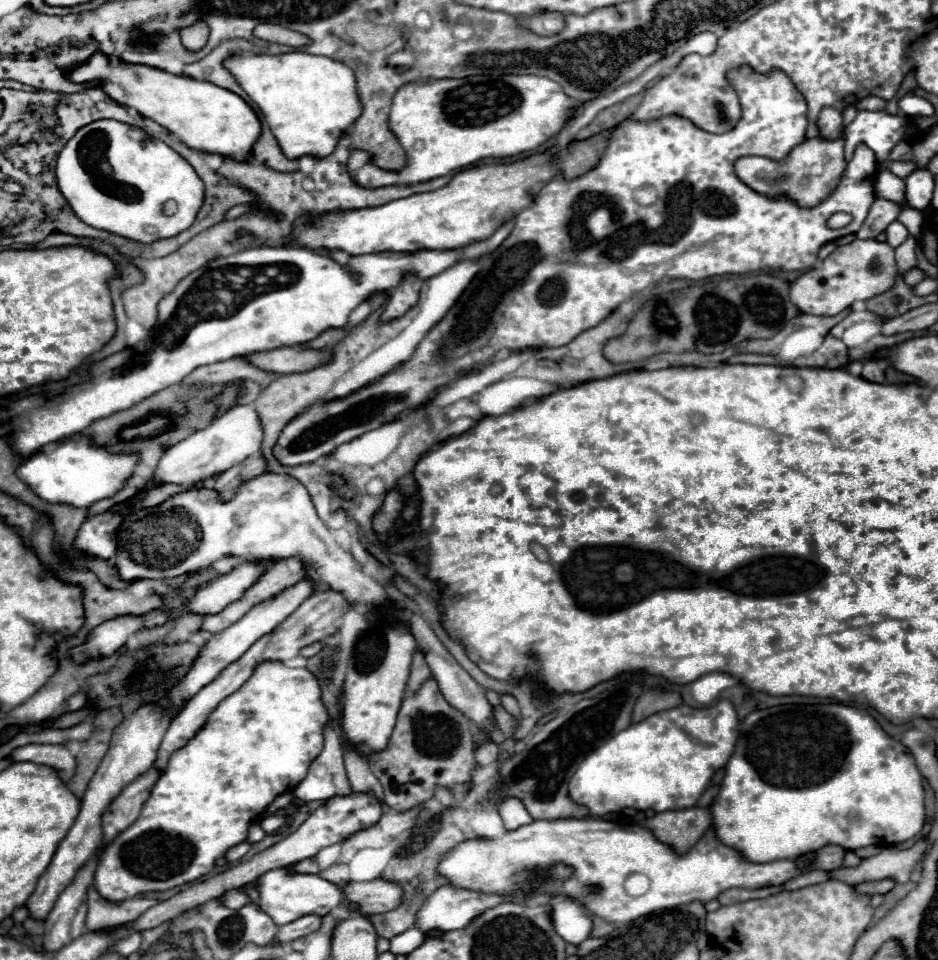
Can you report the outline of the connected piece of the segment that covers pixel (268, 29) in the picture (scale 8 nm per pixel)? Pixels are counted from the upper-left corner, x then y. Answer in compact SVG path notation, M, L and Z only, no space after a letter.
M257 24L253 28L253 36L267 40L267 42L287 44L287 46L293 46L293 48L301 48L305 44L311 44L309 36L295 32L295 30L289 30L285 26L279 26L279 24Z

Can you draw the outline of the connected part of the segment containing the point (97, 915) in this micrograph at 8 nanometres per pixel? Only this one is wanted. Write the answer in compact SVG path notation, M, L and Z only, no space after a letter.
M89 888L87 892L87 928L115 928L117 924L127 924L129 920L135 920L145 912L147 908L155 906L159 900L157 898L129 898L123 902L111 902L99 896L95 888Z

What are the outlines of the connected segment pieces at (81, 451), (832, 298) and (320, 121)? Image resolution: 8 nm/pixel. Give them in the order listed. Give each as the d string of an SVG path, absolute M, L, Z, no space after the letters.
M91 436L71 438L61 444L49 444L17 466L17 476L41 500L49 504L69 504L73 508L89 508L93 502L115 496L127 478L133 476L139 462L137 454L115 454L105 446L93 448Z
M853 240L851 244L835 248L821 264L801 274L791 284L791 300L803 314L833 316L857 300L869 300L887 292L895 284L889 268L895 270L893 248L889 248L889 244L877 240Z
M289 52L281 56L231 56L225 68L233 72L241 88L263 112L281 150L289 158L329 156L343 132L359 118L363 106L355 86L355 74L343 62L313 56L307 52Z

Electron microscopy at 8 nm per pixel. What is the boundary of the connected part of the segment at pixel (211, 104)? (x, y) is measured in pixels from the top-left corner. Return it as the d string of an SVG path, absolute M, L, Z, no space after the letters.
M93 54L85 64L69 72L73 82L101 80L101 88L119 104L135 108L139 114L159 122L169 132L177 134L189 148L199 152L219 154L231 160L249 160L251 150L261 134L261 122L255 110L235 92L221 86L193 80L187 76L173 76L165 70L145 64L113 64L105 54Z

